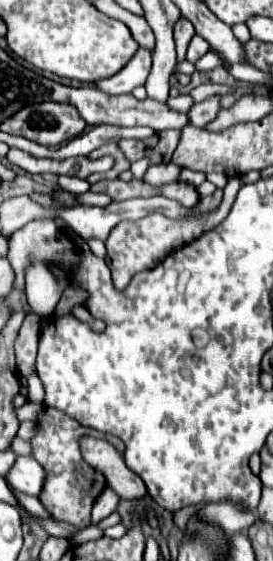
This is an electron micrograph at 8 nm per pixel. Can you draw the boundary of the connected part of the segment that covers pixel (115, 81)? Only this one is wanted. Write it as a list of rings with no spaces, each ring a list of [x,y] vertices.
[[[139,48],[135,56],[127,62],[125,68],[121,68],[111,78],[103,78],[95,82],[95,88],[99,88],[105,94],[127,94],[135,86],[145,84],[151,70],[151,50]]]

